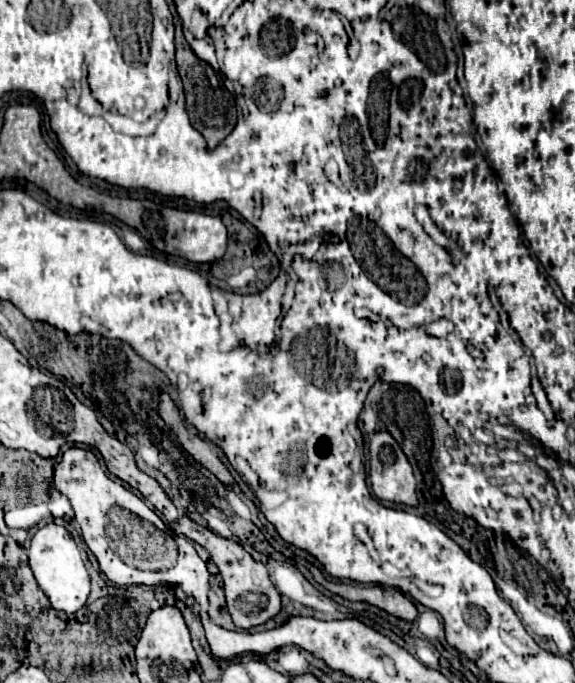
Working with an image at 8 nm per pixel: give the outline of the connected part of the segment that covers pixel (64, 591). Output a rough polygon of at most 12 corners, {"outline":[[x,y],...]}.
{"outline":[[42,526],[28,558],[54,610],[86,604],[90,574],[64,526]]}

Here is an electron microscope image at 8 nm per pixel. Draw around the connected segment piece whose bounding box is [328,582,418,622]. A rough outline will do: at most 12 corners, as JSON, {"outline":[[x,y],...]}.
{"outline":[[328,582],[328,590],[412,622],[414,602],[396,588]]}

